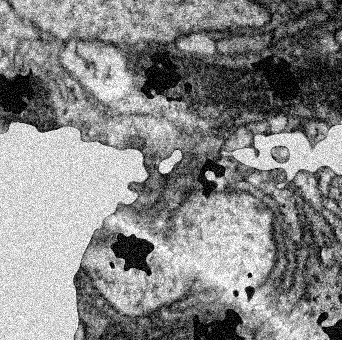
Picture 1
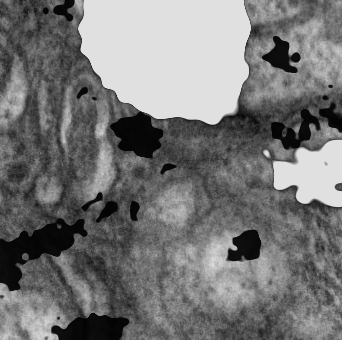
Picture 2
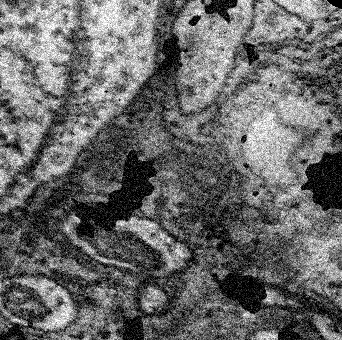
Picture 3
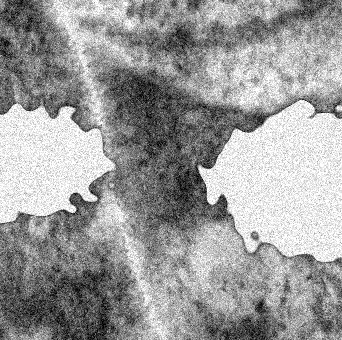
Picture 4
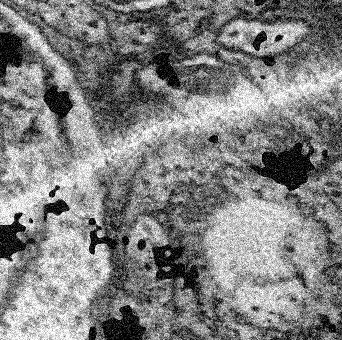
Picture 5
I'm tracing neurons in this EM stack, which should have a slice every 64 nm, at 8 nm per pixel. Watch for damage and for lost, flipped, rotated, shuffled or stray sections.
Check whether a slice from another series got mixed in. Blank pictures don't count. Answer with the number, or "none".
1

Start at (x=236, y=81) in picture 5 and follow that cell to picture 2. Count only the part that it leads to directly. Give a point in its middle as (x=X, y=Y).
(x=84, y=137)

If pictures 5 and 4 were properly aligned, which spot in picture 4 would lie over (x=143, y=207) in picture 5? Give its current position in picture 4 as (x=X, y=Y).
(x=203, y=146)

